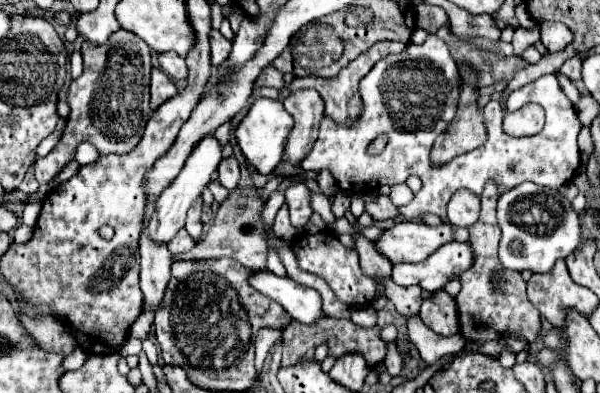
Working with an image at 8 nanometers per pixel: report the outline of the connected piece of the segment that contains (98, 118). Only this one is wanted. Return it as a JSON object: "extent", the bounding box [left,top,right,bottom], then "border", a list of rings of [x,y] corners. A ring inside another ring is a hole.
{"extent":[35,29,151,183],"border":[[[119,29],[105,45],[83,45],[83,75],[69,85],[67,103],[71,107],[67,127],[57,147],[43,159],[35,161],[35,177],[47,183],[67,165],[79,143],[89,141],[101,155],[129,153],[141,139],[145,123],[151,115],[149,107],[149,73],[151,49],[137,35]]]}

